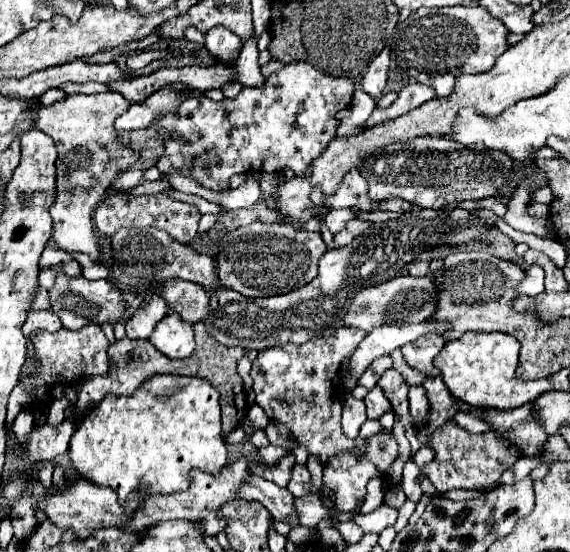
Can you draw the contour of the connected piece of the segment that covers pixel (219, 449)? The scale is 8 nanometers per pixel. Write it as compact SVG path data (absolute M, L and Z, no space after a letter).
M152 375L132 395L108 395L100 401L80 423L70 439L70 463L90 483L112 487L120 501L134 491L136 479L142 489L154 493L176 493L188 489L188 473L202 469L210 475L218 475L226 465L226 443L220 427L220 403L218 391L204 379L178 377L178 375Z

